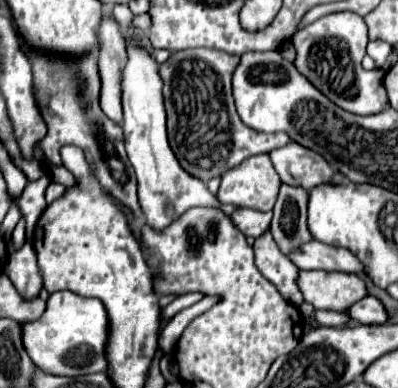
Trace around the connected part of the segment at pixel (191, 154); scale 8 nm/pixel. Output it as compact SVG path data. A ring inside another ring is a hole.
M193 48L173 52L169 60L159 66L159 74L165 84L163 96L171 150L175 150L181 166L203 182L213 176L221 176L253 154L271 152L273 148L285 146L289 142L289 136L283 132L265 134L243 126L235 112L231 94L231 76L237 64L237 54L227 54L213 48Z

